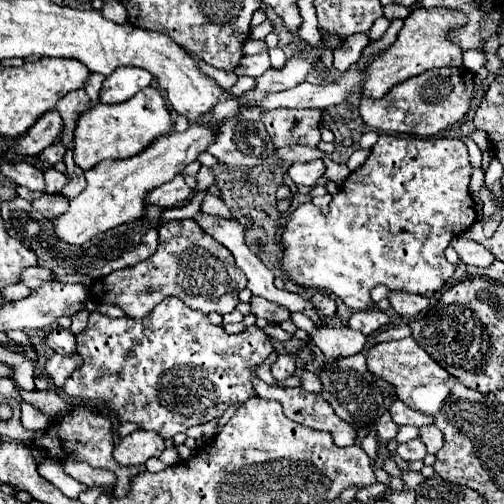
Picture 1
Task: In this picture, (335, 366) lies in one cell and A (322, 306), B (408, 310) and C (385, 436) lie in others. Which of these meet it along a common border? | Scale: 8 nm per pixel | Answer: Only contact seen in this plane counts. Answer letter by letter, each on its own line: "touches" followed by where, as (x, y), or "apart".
A: apart
B: apart
C: touches (379, 418)

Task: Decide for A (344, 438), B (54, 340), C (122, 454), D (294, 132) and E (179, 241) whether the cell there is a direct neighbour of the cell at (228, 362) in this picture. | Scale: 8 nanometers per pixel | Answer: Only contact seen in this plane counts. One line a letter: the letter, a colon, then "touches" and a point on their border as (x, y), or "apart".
A: touches (254, 387)
B: touches (76, 343)
C: touches (153, 431)
D: apart
E: touches (164, 299)

